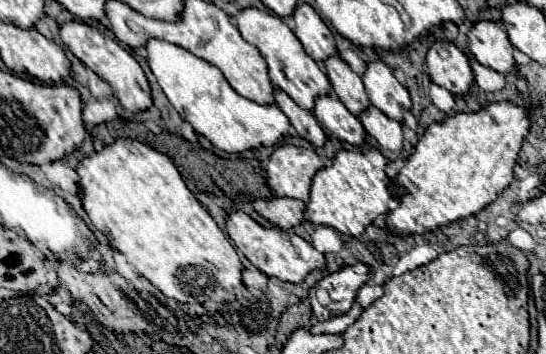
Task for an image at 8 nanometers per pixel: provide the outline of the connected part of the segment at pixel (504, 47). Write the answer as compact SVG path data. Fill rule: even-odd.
M478 20L472 26L472 32L468 36L468 50L470 54L484 66L508 74L514 68L512 58L512 44L508 44L508 36L504 32L504 26L500 22L490 20Z

